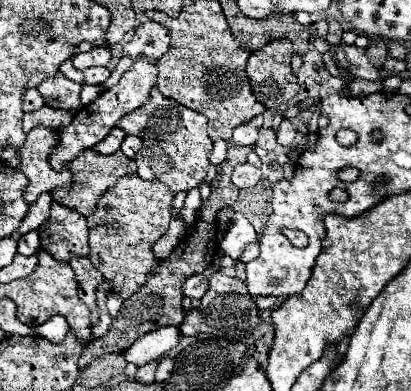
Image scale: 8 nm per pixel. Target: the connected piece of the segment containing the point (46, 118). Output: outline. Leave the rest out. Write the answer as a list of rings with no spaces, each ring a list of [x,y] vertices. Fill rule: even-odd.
[[[44,106],[35,113],[25,113],[23,117],[23,131],[29,133],[33,127],[43,125],[52,129],[67,127],[73,120],[74,115],[63,109],[53,109]]]

